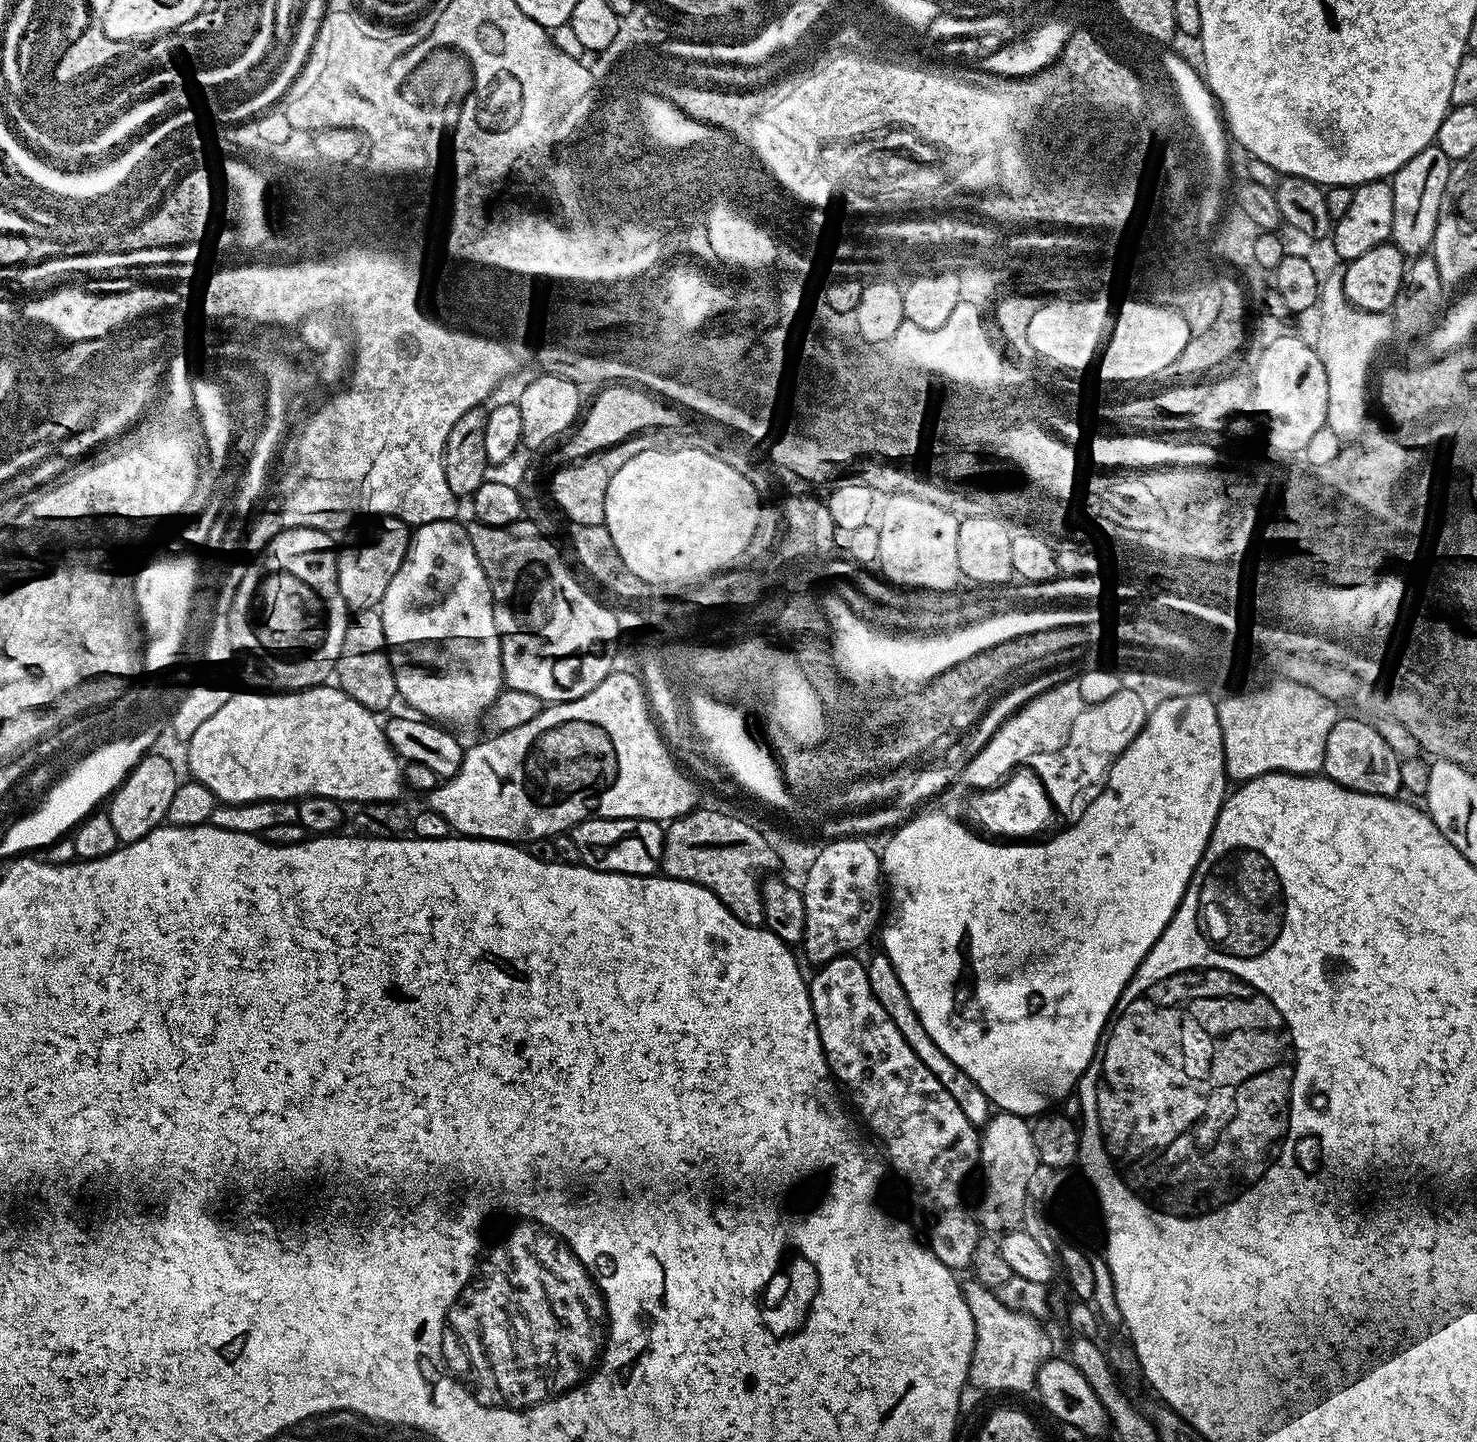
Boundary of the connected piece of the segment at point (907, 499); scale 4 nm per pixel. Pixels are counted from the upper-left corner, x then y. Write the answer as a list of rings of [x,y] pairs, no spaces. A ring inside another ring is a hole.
[[[901,495],[898,502],[900,505],[897,506],[896,512],[888,512],[878,520],[878,568],[881,568],[879,571],[883,579],[904,590],[953,591],[962,580],[958,562],[960,520],[913,496]]]

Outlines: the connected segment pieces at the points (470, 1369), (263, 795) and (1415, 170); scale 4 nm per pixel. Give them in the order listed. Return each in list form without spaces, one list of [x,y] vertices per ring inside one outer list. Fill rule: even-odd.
[[[543,1226],[520,1227],[524,1228],[514,1229],[505,1240],[500,1240],[492,1249],[490,1249],[491,1247],[487,1249],[486,1258],[479,1261],[474,1278],[469,1280],[466,1287],[458,1294],[458,1298],[448,1311],[448,1319],[444,1322],[444,1333],[442,1334],[444,1365],[463,1384],[464,1389],[479,1404],[487,1408],[514,1408],[517,1410],[532,1408],[536,1404],[551,1400],[554,1396],[561,1396],[563,1392],[569,1392],[571,1388],[576,1387],[585,1379],[588,1360],[592,1360],[592,1352],[597,1352],[596,1336],[602,1331],[601,1321],[606,1316],[599,1288],[592,1280],[592,1276],[576,1261],[575,1256],[568,1251],[567,1247],[558,1246],[556,1237]]]
[[[317,686],[299,690],[248,690],[252,692],[233,691],[232,697],[228,699],[228,796],[223,803],[249,804],[255,800],[299,801],[305,796],[325,796],[341,802],[357,800],[360,804],[371,806],[388,802],[388,788],[396,788],[398,794],[398,782],[405,782],[404,768],[400,757],[396,755],[386,738],[381,721],[376,721],[379,720],[377,713],[354,702],[354,698],[350,698],[339,686],[328,687]]]
[[[1435,146],[1423,148],[1410,162],[1406,162],[1391,177],[1394,194],[1394,222],[1392,223],[1391,243],[1404,253],[1405,257],[1425,255],[1431,249],[1434,230],[1438,226],[1438,210],[1442,206],[1442,194],[1450,178],[1453,161],[1442,154]]]

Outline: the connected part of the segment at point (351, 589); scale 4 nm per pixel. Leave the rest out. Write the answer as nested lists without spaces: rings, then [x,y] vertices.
[[[380,518],[375,523],[377,524],[373,526],[369,536],[357,538],[356,548],[360,552],[352,552],[349,556],[341,555],[338,560],[339,567],[336,570],[336,577],[343,589],[344,600],[350,606],[375,605],[378,593],[383,594],[390,578],[396,573],[398,558],[403,557],[408,550],[409,525],[395,518]]]

